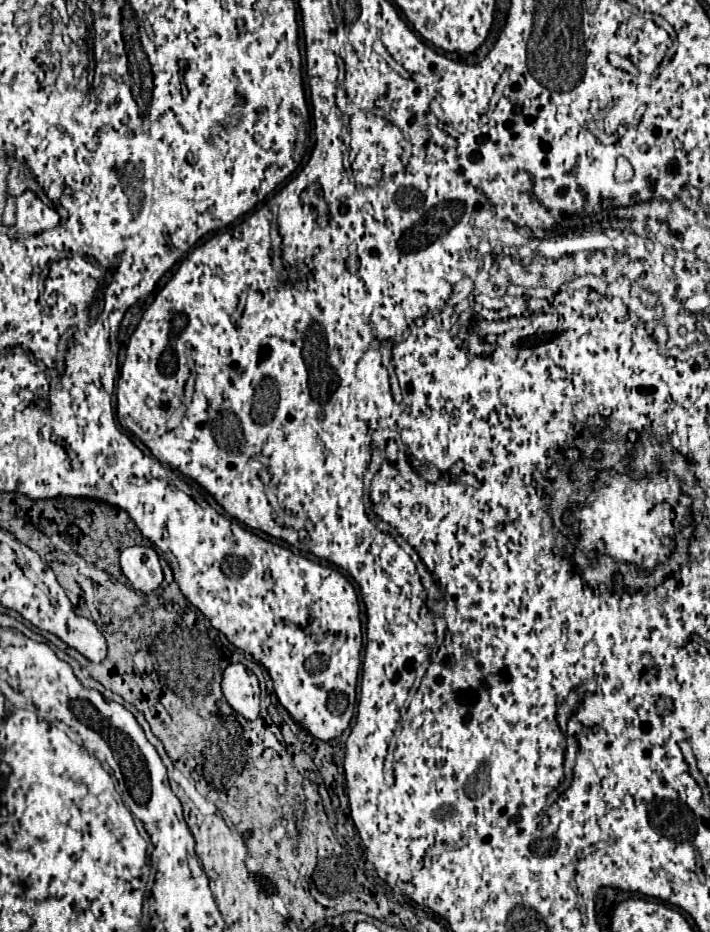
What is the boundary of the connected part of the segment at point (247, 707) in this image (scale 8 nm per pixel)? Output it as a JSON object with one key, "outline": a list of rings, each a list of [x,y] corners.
{"outline":[[[236,663],[226,667],[222,677],[222,693],[230,707],[248,721],[254,721],[260,713],[260,687],[258,679],[244,665]]]}

